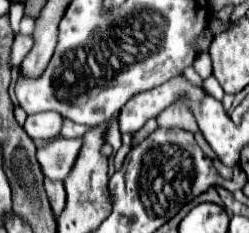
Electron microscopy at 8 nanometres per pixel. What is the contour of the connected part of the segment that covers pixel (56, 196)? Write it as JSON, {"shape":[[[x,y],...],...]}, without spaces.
{"shape":[[[45,179],[45,191],[47,191],[49,203],[51,203],[53,215],[59,217],[61,211],[65,209],[65,189],[63,189],[63,183],[61,181],[47,181]]]}

